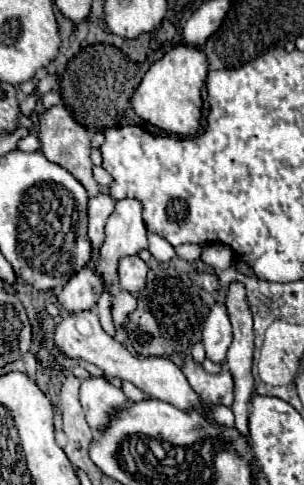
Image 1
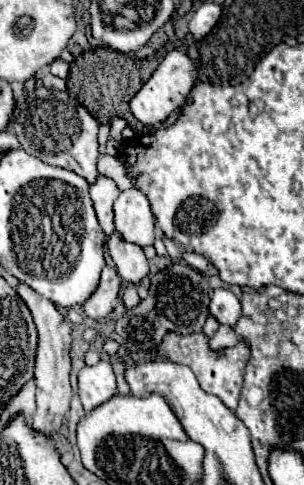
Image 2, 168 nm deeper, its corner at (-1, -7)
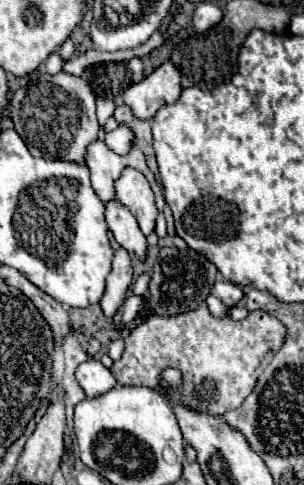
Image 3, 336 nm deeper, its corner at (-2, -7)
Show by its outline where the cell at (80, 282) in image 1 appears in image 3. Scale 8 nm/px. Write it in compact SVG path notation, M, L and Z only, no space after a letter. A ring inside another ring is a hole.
M119 247L113 257L113 269L107 277L107 289L101 299L101 309L107 317L113 317L117 309L123 305L129 285L133 281L133 267L131 267L131 255L127 249Z

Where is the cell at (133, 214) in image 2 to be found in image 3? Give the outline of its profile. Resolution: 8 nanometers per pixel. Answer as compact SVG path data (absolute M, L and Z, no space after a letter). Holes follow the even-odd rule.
M125 167L121 171L121 177L115 181L115 193L115 197L137 217L141 231L149 235L155 229L159 211L155 207L155 197L147 177L133 167Z

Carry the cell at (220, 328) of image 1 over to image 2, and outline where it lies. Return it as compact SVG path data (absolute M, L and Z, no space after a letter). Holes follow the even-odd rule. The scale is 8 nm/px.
M216 289L210 301L210 315L220 323L220 325L228 325L234 327L242 315L240 309L240 301L232 291L226 289Z

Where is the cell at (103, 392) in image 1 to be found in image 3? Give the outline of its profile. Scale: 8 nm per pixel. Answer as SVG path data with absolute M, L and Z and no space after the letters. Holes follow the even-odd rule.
M91 359L91 361L81 363L77 367L75 377L77 377L77 381L83 387L83 391L85 391L87 397L103 395L111 387L115 387L115 379L113 379L111 371L107 367L103 367L99 359Z

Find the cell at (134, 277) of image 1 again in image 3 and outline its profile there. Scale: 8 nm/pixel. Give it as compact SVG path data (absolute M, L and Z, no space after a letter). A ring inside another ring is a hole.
M117 199L107 201L105 221L121 247L127 247L127 251L131 251L131 255L137 255L141 259L145 257L145 253L147 253L145 235L141 233L139 223L133 217L133 213L123 203L119 203Z

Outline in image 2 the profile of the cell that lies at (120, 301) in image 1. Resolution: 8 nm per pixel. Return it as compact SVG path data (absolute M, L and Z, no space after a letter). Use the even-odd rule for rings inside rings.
M126 285L126 289L122 291L122 303L124 303L124 307L126 307L128 311L134 309L134 307L140 303L140 297L138 297L134 285Z

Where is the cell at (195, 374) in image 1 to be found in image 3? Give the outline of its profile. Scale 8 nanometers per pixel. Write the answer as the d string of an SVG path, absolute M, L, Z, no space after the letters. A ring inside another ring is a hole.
M201 303L197 309L179 313L179 315L151 315L145 319L135 331L129 333L125 339L125 351L119 361L113 363L111 373L117 381L117 385L135 385L143 383L145 387L159 387L161 383L161 367L175 367L181 371L183 385L181 385L181 401L187 409L199 411L199 413L209 413L209 415L223 415L231 409L237 409L245 397L253 391L257 383L257 371L259 365L269 357L269 353L275 353L281 349L285 343L287 329L285 325L275 317L265 311L251 311L245 319L233 321L231 317L213 317L207 309L205 303Z

